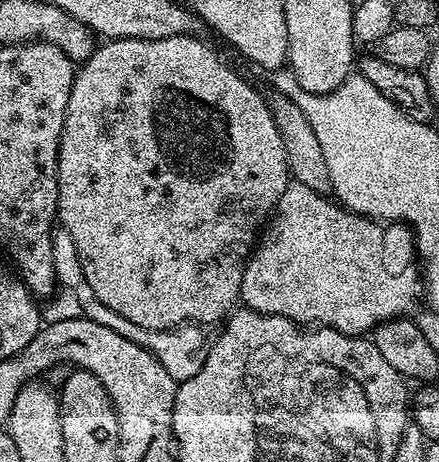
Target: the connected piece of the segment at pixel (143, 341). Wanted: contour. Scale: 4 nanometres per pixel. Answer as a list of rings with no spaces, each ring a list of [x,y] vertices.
[[[62,226],[55,229],[55,279],[62,287],[64,284],[79,299],[79,304],[83,307],[80,308],[82,315],[93,322],[101,322],[101,326],[109,326],[109,330],[117,330],[117,334],[121,334],[121,338],[129,338],[145,350],[152,352],[157,358],[157,362],[161,362],[161,366],[165,366],[165,370],[169,370],[169,374],[175,381],[182,382],[193,378],[193,374],[197,374],[197,370],[201,370],[201,366],[205,366],[209,336],[203,333],[206,331],[200,325],[192,322],[167,330],[149,330],[129,322],[129,318],[121,318],[121,314],[109,310],[109,306],[102,304],[97,298],[97,294],[93,294],[93,286],[89,286],[89,282],[85,282],[77,246],[73,246],[73,238],[69,238],[69,234]]]

